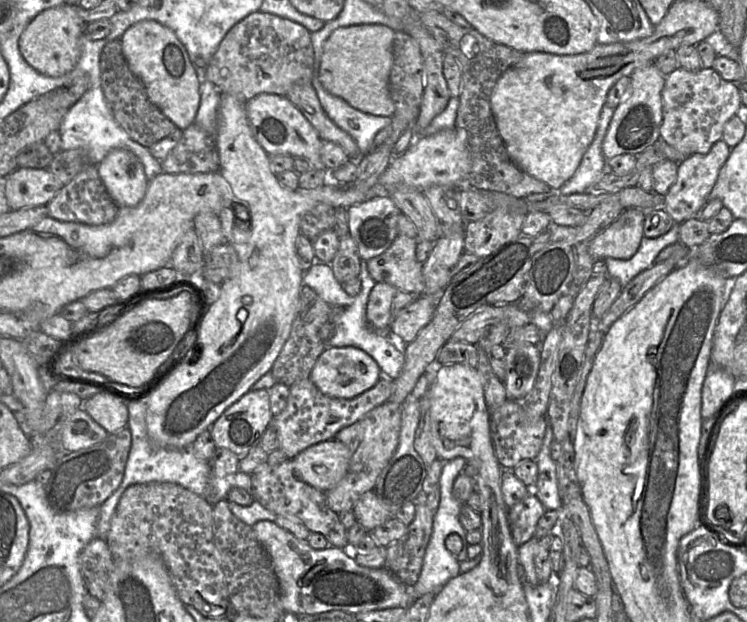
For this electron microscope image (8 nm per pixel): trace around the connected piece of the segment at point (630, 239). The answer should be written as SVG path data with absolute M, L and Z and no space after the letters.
M627 208L610 226L590 240L588 252L595 260L606 258L630 259L639 249L645 213Z

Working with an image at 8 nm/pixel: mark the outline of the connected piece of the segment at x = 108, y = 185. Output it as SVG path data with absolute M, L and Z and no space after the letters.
M115 148L97 168L107 192L119 207L133 207L142 201L148 179L142 162L134 153Z

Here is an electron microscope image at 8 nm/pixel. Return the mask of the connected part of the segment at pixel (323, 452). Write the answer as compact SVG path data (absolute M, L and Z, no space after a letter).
M330 439L309 446L291 460L296 477L327 492L347 474L350 459L349 447L339 440Z

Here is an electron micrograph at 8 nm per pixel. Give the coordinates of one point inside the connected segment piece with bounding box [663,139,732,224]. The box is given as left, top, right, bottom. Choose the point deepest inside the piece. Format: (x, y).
(697, 175)

